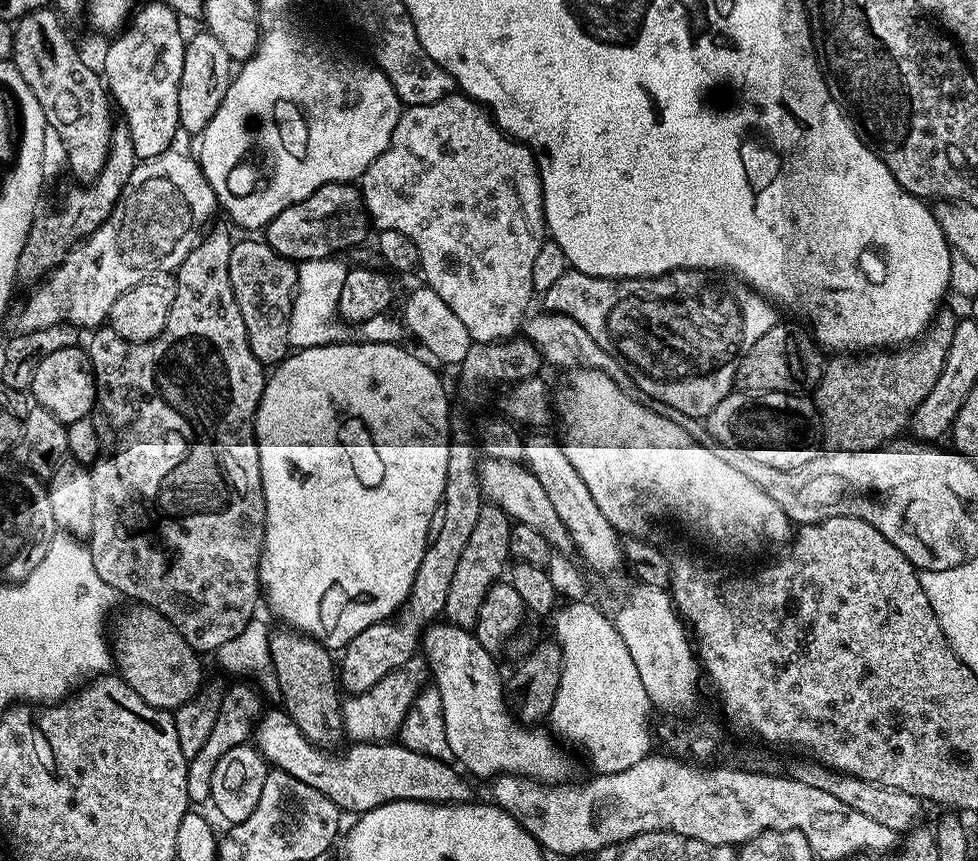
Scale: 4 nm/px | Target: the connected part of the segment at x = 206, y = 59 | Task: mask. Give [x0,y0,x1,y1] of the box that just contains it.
[178,30,232,135]

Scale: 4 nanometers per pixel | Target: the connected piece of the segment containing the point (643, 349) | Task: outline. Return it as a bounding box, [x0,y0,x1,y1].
[542,268,778,418]

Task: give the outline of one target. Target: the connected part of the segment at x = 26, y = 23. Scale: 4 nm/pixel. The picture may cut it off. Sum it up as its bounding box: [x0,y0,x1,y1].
[11,6,112,184]

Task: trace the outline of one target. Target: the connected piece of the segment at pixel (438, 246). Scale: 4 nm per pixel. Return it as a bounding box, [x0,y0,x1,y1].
[358,94,546,343]

